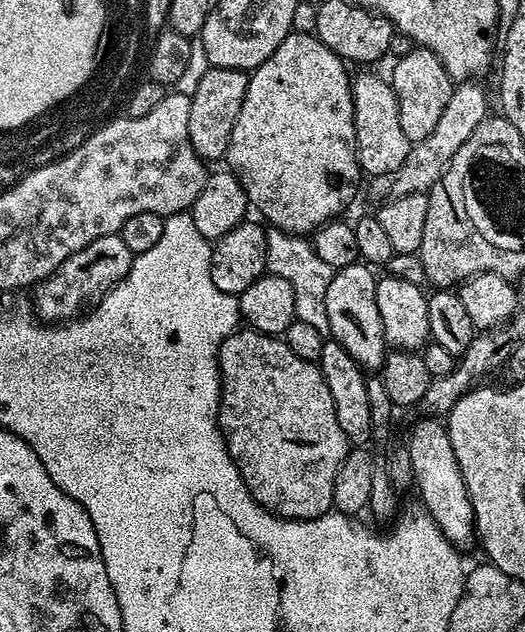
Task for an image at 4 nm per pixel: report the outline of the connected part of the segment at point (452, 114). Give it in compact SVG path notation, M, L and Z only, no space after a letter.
M461 82L454 87L451 102L447 102L447 110L443 110L439 118L439 126L435 126L427 138L416 141L410 147L407 159L403 161L403 166L399 166L399 170L391 170L391 174L379 174L368 181L371 195L394 200L407 194L428 193L435 182L439 182L455 150L459 150L459 146L467 142L467 138L471 138L471 134L475 134L477 127L490 115L489 96L484 86L477 83L481 82Z

